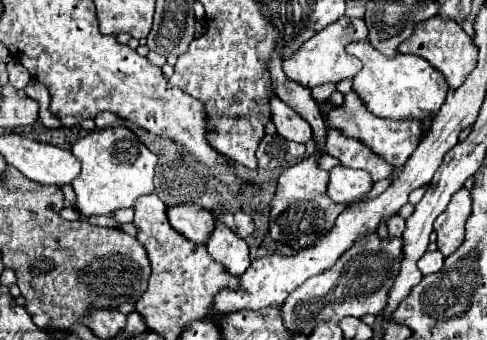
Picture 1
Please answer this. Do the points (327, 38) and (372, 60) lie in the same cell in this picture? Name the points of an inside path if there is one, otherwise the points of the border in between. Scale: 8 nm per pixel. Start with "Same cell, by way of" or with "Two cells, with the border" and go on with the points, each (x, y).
Two cells, with the border (353, 79), (362, 70), (362, 62), (356, 56), (350, 55), (347, 52), (347, 46), (358, 41), (368, 41)

